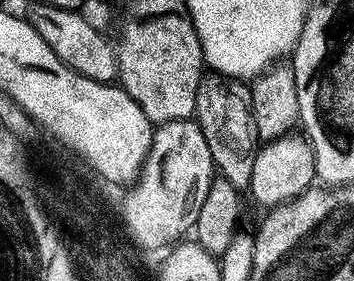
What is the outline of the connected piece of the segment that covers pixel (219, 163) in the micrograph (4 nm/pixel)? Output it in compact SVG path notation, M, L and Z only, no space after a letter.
M220 77L205 78L197 91L194 119L204 133L213 163L219 176L239 191L250 186L256 141L251 124L251 110L245 96L232 88L231 82Z

